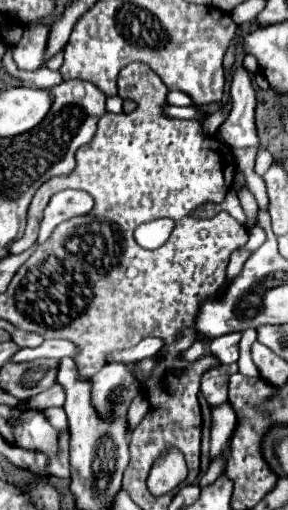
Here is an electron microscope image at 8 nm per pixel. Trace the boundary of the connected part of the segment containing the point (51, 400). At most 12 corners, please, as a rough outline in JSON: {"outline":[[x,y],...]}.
{"outline":[[52,385],[22,403],[22,409],[42,411],[62,407],[66,393],[62,385]]}

